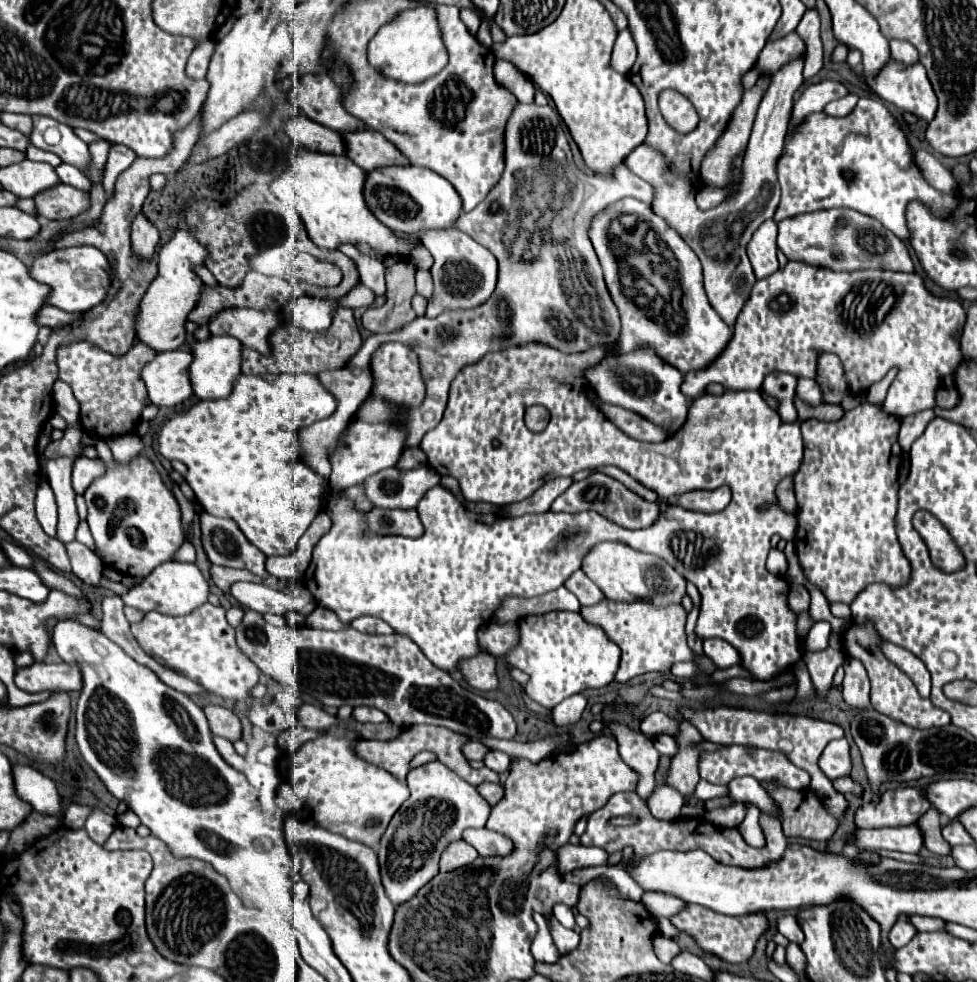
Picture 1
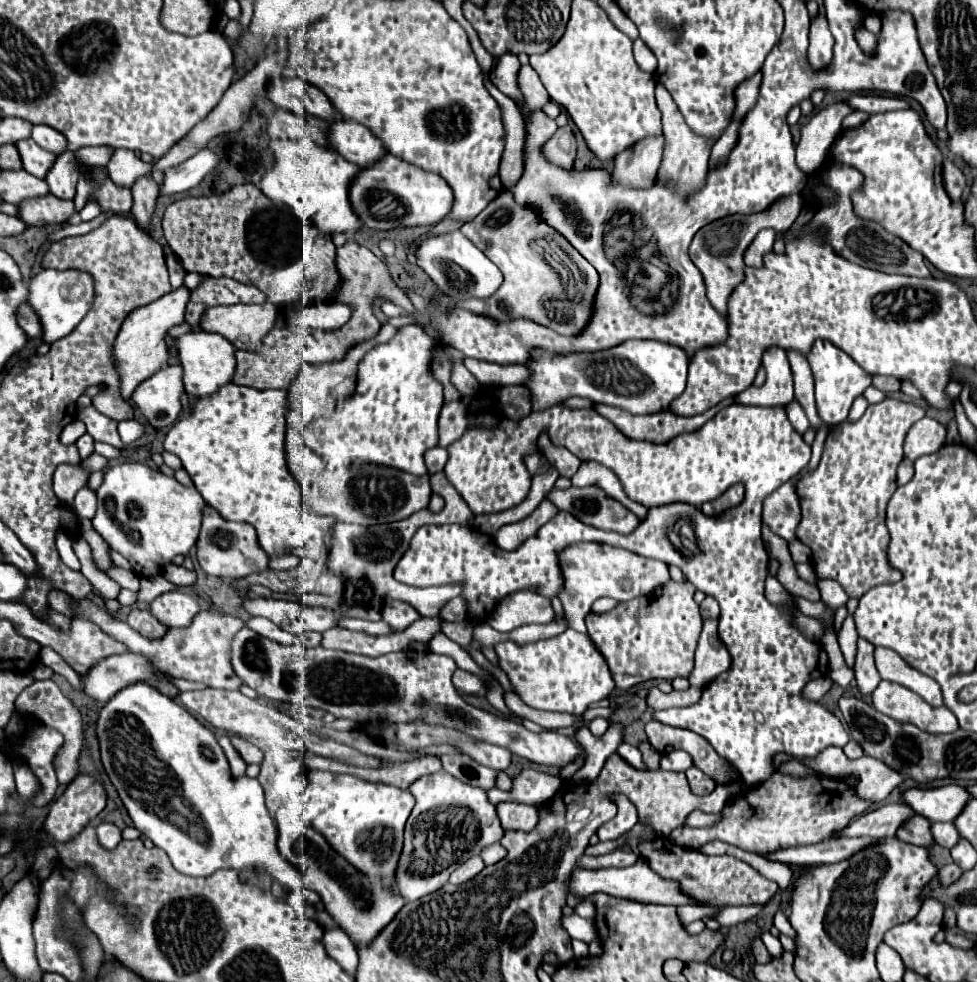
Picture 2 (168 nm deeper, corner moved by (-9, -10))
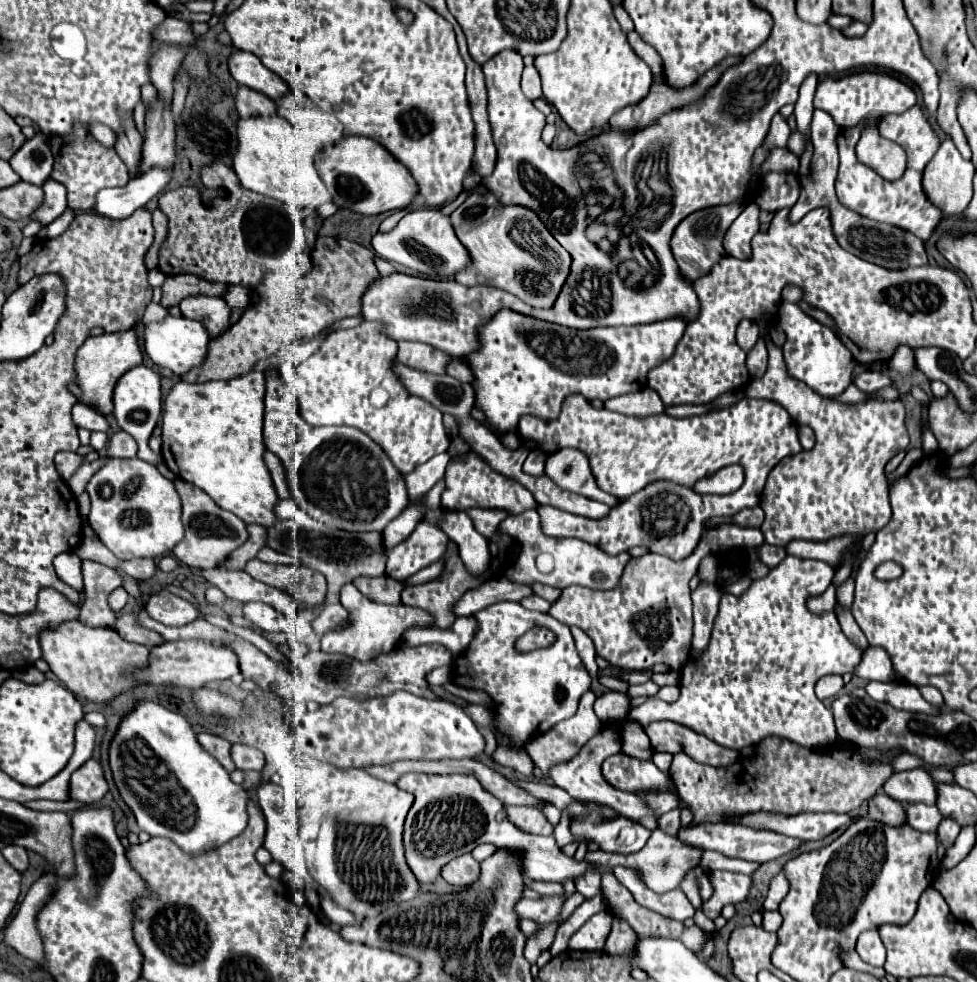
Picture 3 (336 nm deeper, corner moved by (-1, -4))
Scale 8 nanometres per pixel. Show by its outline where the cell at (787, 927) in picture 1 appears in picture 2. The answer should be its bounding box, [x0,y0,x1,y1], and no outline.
[773,909,795,937]

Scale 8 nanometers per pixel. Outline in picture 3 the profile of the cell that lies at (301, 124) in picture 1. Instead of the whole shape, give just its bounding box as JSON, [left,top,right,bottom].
[235,87,277,117]

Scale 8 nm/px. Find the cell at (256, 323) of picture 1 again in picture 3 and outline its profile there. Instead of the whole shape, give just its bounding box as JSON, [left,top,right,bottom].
[179,295,231,339]

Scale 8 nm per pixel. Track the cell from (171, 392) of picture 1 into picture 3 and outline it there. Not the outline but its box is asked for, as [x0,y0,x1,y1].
[113,365,163,465]

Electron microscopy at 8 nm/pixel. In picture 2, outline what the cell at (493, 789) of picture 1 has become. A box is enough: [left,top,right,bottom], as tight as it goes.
[497,801,539,831]

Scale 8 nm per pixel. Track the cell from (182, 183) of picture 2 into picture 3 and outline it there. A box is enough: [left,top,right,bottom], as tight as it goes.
[95,167,173,219]

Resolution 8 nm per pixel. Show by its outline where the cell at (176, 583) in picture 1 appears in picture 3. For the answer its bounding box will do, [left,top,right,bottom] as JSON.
[145,591,199,627]

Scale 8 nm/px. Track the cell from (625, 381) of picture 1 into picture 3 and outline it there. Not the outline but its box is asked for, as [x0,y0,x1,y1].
[467,311,685,431]

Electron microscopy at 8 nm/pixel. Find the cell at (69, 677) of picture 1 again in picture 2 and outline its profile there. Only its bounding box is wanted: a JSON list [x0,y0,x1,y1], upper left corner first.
[81,653,179,701]

